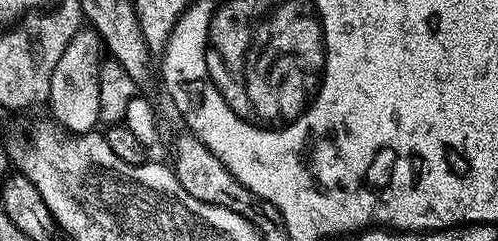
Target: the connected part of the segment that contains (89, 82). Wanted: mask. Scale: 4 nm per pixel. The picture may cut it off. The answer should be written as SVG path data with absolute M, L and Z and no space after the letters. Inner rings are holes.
M82 28L71 36L55 72L51 76L48 109L53 109L52 117L58 126L70 134L87 134L94 129L93 125L101 122L99 108L99 72L103 61L103 43L96 30ZM102 54L102 55L101 55Z

